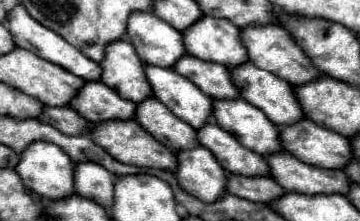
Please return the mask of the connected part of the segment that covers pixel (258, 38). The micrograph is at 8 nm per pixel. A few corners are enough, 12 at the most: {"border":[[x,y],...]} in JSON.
{"border":[[277,24],[239,28],[249,60],[289,84],[321,72]]}

